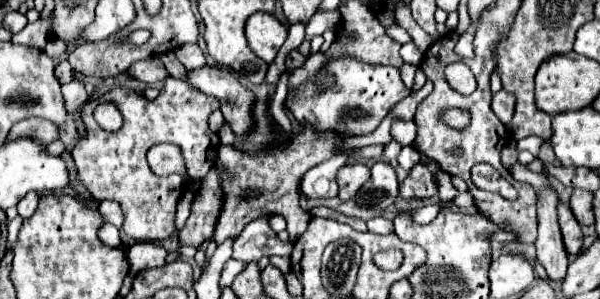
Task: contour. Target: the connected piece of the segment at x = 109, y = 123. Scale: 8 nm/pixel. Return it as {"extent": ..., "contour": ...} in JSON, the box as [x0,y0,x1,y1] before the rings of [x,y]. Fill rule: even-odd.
{"extent":[94,102,123,131],"contour":[[[109,102],[102,104],[100,111],[97,111],[97,107],[94,111],[94,118],[105,131],[117,131],[122,126],[123,118],[119,110],[114,106],[107,106]]]}

